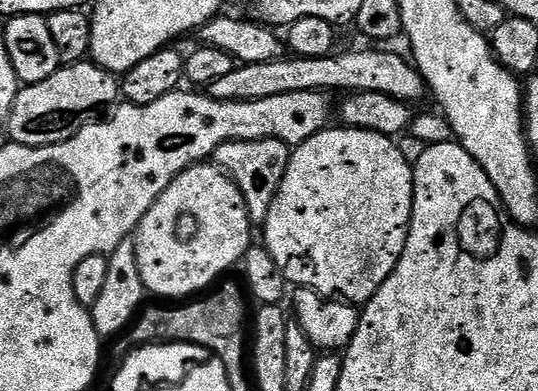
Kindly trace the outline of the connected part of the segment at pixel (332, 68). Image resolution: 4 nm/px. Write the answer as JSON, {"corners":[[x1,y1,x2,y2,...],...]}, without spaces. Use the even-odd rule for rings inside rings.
{"corners":[[370,48,374,50,350,50,347,54,335,52,329,58,300,58,297,56,283,56,272,60,268,64,235,65,232,72,212,80,208,88,210,97,229,102,243,102,244,100,268,100,268,96,284,96,284,92,308,92,321,90,323,92,384,92,384,96,392,96,401,102,417,104,422,97,427,97,426,81,413,61,401,58,398,54,389,54,386,48]]}

